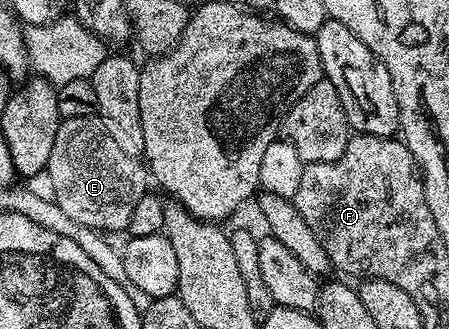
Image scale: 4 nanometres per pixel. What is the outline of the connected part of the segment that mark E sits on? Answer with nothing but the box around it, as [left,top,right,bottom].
[46,114,150,233]

